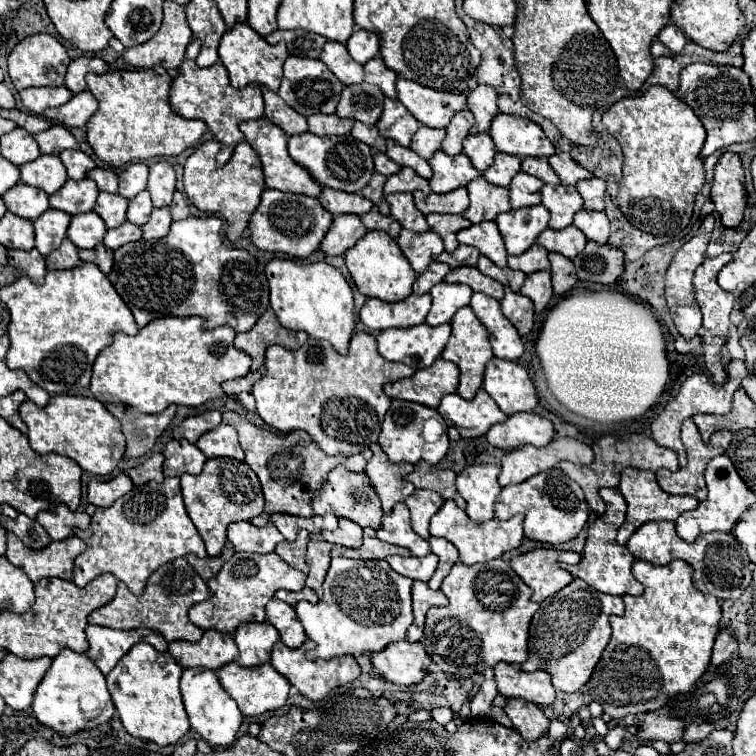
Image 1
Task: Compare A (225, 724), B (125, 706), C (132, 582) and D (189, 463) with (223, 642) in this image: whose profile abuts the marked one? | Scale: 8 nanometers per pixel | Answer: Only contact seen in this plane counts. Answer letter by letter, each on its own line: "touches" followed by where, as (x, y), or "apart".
A: touches (200, 667)
B: touches (175, 660)
C: apart
D: apart

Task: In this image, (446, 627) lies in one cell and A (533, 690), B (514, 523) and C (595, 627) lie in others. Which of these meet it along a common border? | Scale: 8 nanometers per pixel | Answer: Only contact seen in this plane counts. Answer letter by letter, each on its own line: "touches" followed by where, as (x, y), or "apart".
A: touches (506, 662)
B: touches (479, 562)
C: touches (528, 634)

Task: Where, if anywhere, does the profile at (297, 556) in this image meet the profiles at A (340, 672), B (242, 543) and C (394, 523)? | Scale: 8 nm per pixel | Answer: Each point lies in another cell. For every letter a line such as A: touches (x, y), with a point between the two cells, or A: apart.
A: apart
B: touches (277, 544)
C: apart

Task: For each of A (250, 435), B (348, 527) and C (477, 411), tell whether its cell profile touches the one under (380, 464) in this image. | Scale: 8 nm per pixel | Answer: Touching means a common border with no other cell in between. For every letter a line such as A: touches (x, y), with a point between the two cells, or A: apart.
A: touches (369, 458)
B: apart
C: apart

